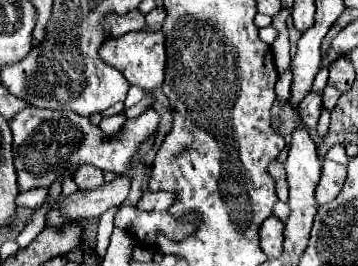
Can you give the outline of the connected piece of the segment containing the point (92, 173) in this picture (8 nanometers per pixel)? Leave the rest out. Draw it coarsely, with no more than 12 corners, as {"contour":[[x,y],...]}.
{"contour":[[80,165],[72,175],[80,191],[96,189],[104,183],[100,169]]}

